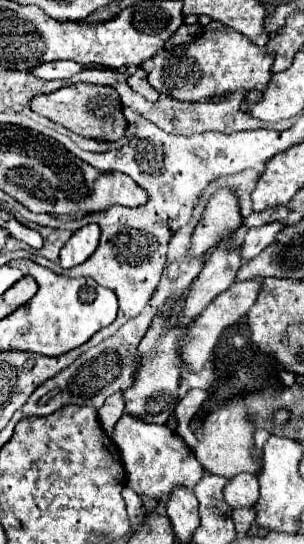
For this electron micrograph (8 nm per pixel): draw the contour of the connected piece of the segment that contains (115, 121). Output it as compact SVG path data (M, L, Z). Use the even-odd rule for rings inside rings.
M84 83L68 85L54 93L38 95L36 99L32 99L30 107L38 115L48 117L48 119L64 125L66 129L70 129L82 137L88 137L88 139L118 141L120 137L124 137L126 127L128 127L128 121L124 119L122 105L120 105L120 95L112 87L104 87L104 85L84 85Z

